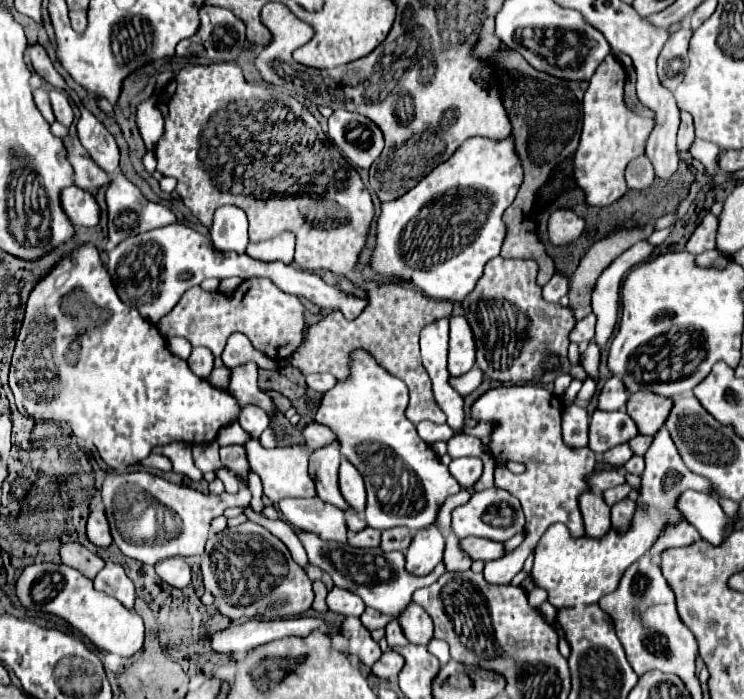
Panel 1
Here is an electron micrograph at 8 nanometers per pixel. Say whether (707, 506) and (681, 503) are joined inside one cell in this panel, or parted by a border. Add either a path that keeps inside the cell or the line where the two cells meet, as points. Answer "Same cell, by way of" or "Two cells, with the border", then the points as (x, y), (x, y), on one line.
Same cell, by way of (704, 509)

